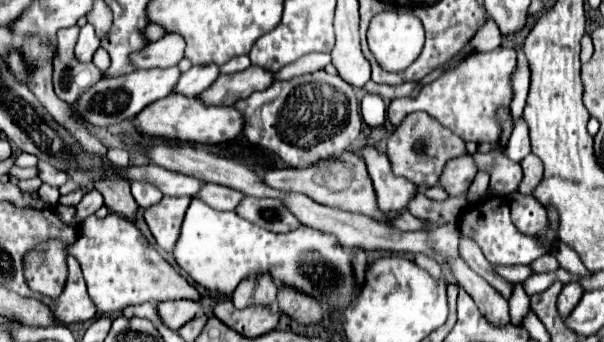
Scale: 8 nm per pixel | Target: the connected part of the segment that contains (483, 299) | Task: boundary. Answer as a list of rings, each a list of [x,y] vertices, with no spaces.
[[[448,258],[446,266],[450,268],[452,276],[456,278],[456,284],[462,286],[476,302],[480,312],[488,318],[488,322],[502,326],[510,322],[508,314],[508,300],[496,292],[484,278],[480,278],[462,258]]]

